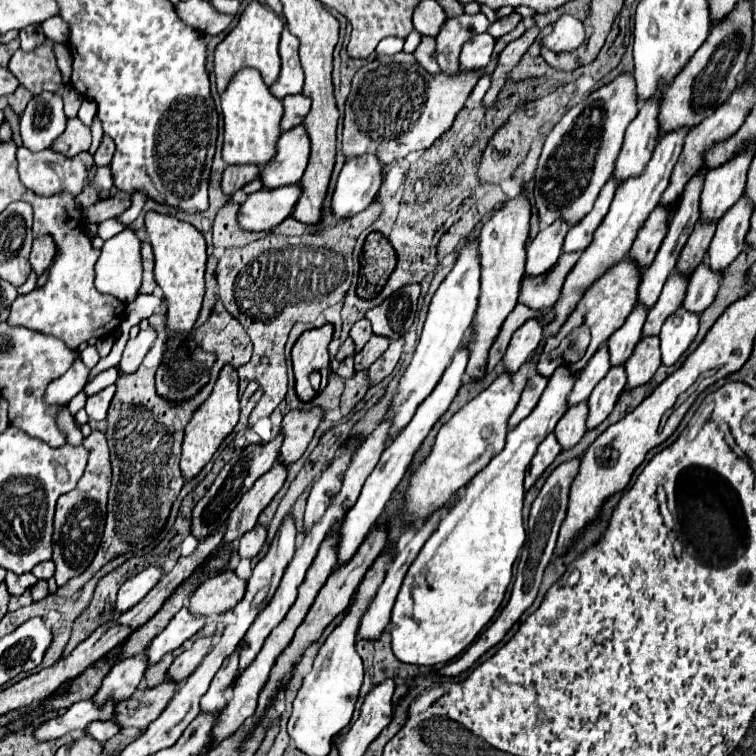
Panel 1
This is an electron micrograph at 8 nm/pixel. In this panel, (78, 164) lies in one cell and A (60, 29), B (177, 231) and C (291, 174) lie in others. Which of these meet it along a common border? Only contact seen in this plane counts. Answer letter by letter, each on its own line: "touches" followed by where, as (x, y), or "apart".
A: apart
B: apart
C: apart

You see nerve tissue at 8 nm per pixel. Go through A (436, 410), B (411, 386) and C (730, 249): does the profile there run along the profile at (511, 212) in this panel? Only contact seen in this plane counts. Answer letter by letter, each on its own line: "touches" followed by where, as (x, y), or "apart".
A: touches (467, 360)
B: touches (479, 292)
C: apart

